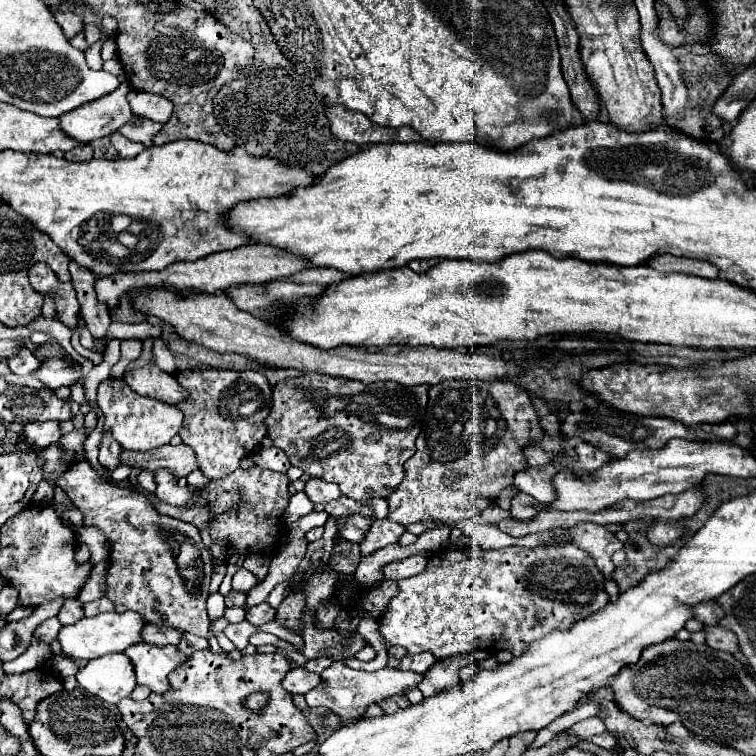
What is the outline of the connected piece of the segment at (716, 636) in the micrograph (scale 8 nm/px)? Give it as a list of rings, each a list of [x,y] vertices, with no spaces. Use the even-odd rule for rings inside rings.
[[[707,626],[707,644],[715,650],[725,650],[731,654],[739,652],[739,644],[735,642],[735,634],[723,626]]]

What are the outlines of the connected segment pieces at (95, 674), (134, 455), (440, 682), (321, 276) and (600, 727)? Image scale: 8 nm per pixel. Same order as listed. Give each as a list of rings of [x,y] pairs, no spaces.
[[[107,654],[105,658],[89,660],[89,664],[77,672],[77,680],[81,688],[109,704],[127,698],[137,686],[133,664],[125,654]]]
[[[165,444],[161,448],[155,450],[147,450],[147,452],[131,452],[131,450],[123,450],[121,452],[121,462],[137,468],[137,470],[149,470],[155,472],[159,470],[169,470],[173,476],[189,476],[193,470],[199,468],[195,454],[189,446],[179,444],[179,446],[171,446]]]
[[[469,654],[437,660],[435,666],[431,670],[427,670],[427,674],[423,676],[423,682],[421,682],[419,690],[423,692],[423,696],[431,696],[431,694],[437,694],[437,692],[445,690],[447,686],[451,688],[453,684],[461,682],[459,668],[467,666],[469,662],[471,662]]]
[[[311,268],[311,270],[303,270],[301,274],[295,274],[287,280],[291,282],[311,282],[311,284],[331,284],[331,282],[337,282],[337,280],[347,280],[351,278],[353,274],[347,274],[347,272],[341,272],[341,270],[333,270],[333,268]]]
[[[594,716],[574,724],[572,729],[568,729],[566,732],[569,736],[575,736],[579,740],[590,740],[594,735],[599,735],[606,731],[603,721],[598,716]]]

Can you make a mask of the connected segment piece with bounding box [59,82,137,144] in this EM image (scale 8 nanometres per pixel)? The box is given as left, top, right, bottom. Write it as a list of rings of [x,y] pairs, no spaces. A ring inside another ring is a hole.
[[[123,82],[113,94],[79,106],[77,110],[71,110],[71,114],[63,114],[59,118],[61,128],[71,138],[87,144],[95,138],[119,132],[119,128],[125,124],[135,124],[137,116],[129,108],[129,102],[125,98],[127,92],[129,84]]]

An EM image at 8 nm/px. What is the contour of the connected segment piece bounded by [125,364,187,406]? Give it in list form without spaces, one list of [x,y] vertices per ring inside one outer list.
[[[153,364],[137,368],[131,376],[125,378],[125,382],[137,394],[143,394],[147,398],[155,398],[173,406],[177,406],[179,402],[183,402],[183,398],[187,398],[187,390],[183,390],[171,374],[165,374]]]

